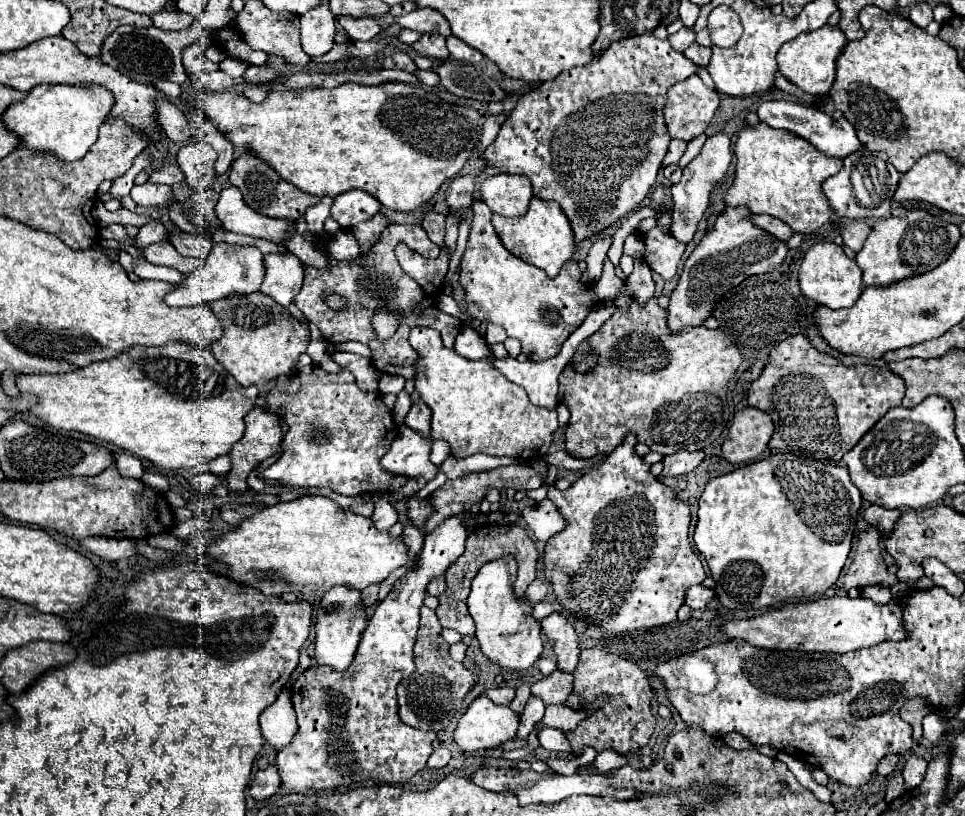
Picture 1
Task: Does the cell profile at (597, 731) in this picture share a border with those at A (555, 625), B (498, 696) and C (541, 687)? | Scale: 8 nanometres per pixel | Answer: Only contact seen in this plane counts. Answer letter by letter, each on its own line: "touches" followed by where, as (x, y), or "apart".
A: touches (577, 662)
B: apart
C: touches (573, 681)

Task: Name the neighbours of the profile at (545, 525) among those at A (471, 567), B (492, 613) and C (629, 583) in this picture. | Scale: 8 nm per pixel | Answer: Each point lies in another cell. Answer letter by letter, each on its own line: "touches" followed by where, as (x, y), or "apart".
A: touches (528, 529)
B: apart
C: touches (561, 515)

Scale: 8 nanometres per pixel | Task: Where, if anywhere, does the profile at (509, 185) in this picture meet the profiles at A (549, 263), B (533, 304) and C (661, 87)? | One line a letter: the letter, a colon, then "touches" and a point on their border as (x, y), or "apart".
A: touches (514, 216)
B: touches (487, 205)
C: touches (525, 177)

